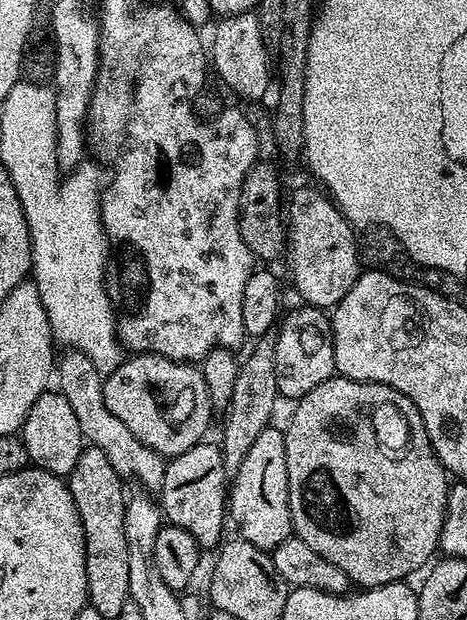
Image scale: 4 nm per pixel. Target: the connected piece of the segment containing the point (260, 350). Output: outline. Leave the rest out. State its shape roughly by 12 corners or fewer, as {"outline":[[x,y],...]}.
{"outline":[[275,335],[254,340],[223,419],[223,464],[241,465],[280,398]]}

